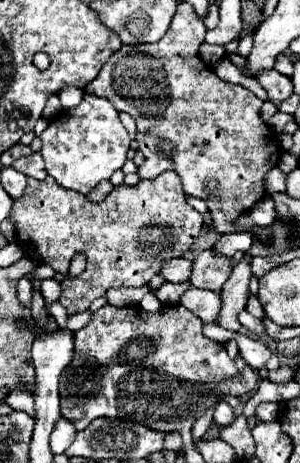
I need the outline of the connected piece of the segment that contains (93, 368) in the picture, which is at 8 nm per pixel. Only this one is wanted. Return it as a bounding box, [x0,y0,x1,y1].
[60,305,258,445]

